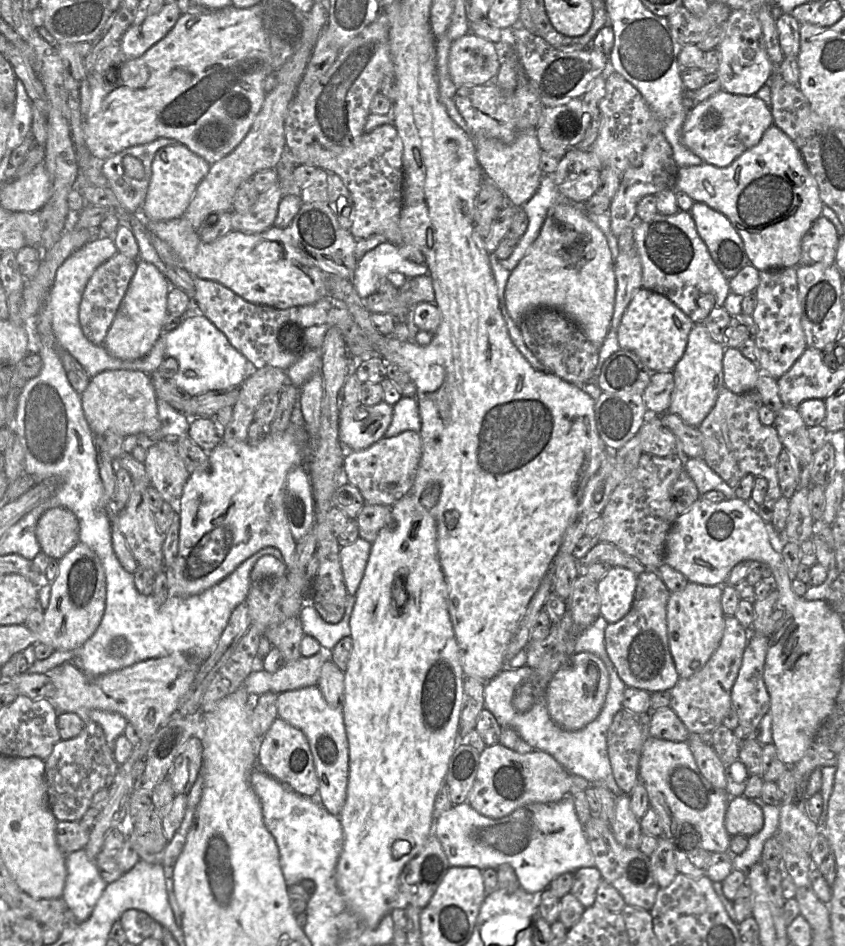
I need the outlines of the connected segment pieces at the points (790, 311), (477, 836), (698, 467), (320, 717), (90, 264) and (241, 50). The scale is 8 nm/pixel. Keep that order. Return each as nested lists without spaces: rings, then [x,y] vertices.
[[[796,267],[760,271],[759,285],[755,289],[756,308],[752,314],[757,326],[754,337],[758,351],[759,369],[766,370],[773,378],[779,379],[799,359],[807,348],[801,325]]]
[[[571,796],[556,803],[525,805],[499,819],[481,815],[468,802],[464,802],[453,805],[441,814],[435,820],[433,833],[439,839],[450,867],[477,867],[483,871],[487,868],[497,870],[500,865],[507,863],[514,868],[520,888],[533,895],[539,895],[548,888],[553,879],[563,873],[574,873],[580,868],[595,866],[594,856],[584,833],[584,825],[578,819]]]
[[[686,459],[683,469],[695,482],[700,495],[716,490],[722,492],[727,499],[735,498],[734,488],[729,487],[703,459]]]
[[[314,685],[279,693],[277,713],[306,736],[319,781],[318,801],[329,813],[339,816],[346,801],[349,780],[349,743],[342,709],[331,707],[319,687]]]
[[[99,236],[74,251],[57,269],[49,291],[52,328],[58,344],[65,348],[85,369],[90,377],[107,370],[136,370],[153,374],[166,358],[165,334],[155,342],[147,355],[137,360],[123,360],[108,353],[104,345],[91,343],[83,334],[79,322],[79,308],[86,285],[94,271],[118,252],[111,236]]]
[[[257,4],[249,8],[236,8],[230,5],[221,9],[211,9],[202,13],[181,13],[175,26],[164,38],[153,45],[142,56],[135,59],[125,59],[117,70],[116,81],[108,81],[108,75],[110,77],[113,76],[113,68],[106,73],[104,83],[97,83],[95,86],[90,86],[91,100],[84,132],[86,144],[95,159],[103,162],[126,148],[146,144],[158,138],[171,138],[178,143],[187,146],[192,152],[212,165],[230,154],[245,138],[257,114],[261,110],[266,97],[264,82],[266,77],[272,73],[272,52],[268,36],[262,24],[261,5]]]

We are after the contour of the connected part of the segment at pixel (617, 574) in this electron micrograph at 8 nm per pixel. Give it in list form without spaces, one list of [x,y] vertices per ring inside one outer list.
[[[611,567],[597,582],[600,615],[610,623],[620,621],[630,611],[637,587],[637,575],[623,567]]]

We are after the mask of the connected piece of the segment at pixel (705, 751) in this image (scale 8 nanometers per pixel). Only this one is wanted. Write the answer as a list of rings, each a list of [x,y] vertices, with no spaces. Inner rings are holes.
[[[711,743],[690,747],[701,774],[717,789],[726,791],[726,767],[719,759]]]

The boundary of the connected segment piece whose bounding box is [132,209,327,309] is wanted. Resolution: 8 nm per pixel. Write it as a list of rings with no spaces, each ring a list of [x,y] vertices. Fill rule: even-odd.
[[[141,209],[137,213],[132,214],[137,214],[141,217],[148,231],[167,242],[175,250],[183,263],[183,268],[191,275],[219,282],[248,302],[277,309],[287,309],[314,304],[327,295],[327,274],[311,262],[303,251],[296,247],[287,227],[278,228],[273,225],[267,230],[256,234],[232,230],[214,242],[205,243],[201,241],[198,231],[183,216],[171,220],[155,221],[145,218]]]

